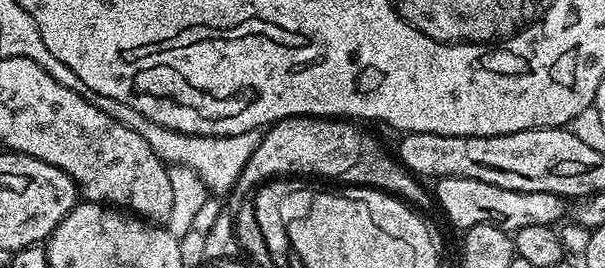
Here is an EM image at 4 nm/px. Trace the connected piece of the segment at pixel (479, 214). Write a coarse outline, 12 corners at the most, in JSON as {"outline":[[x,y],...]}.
{"outline":[[437,178],[436,205],[458,228],[513,235],[557,226],[567,198],[480,179]]}

